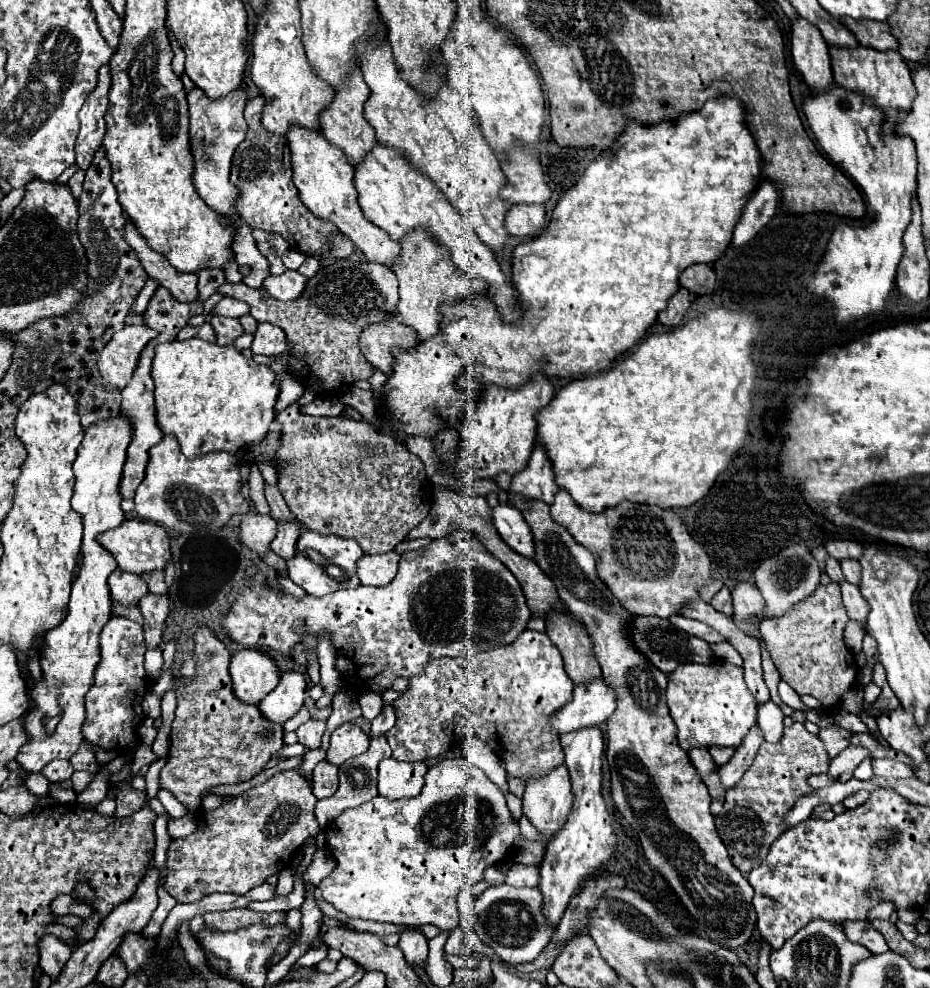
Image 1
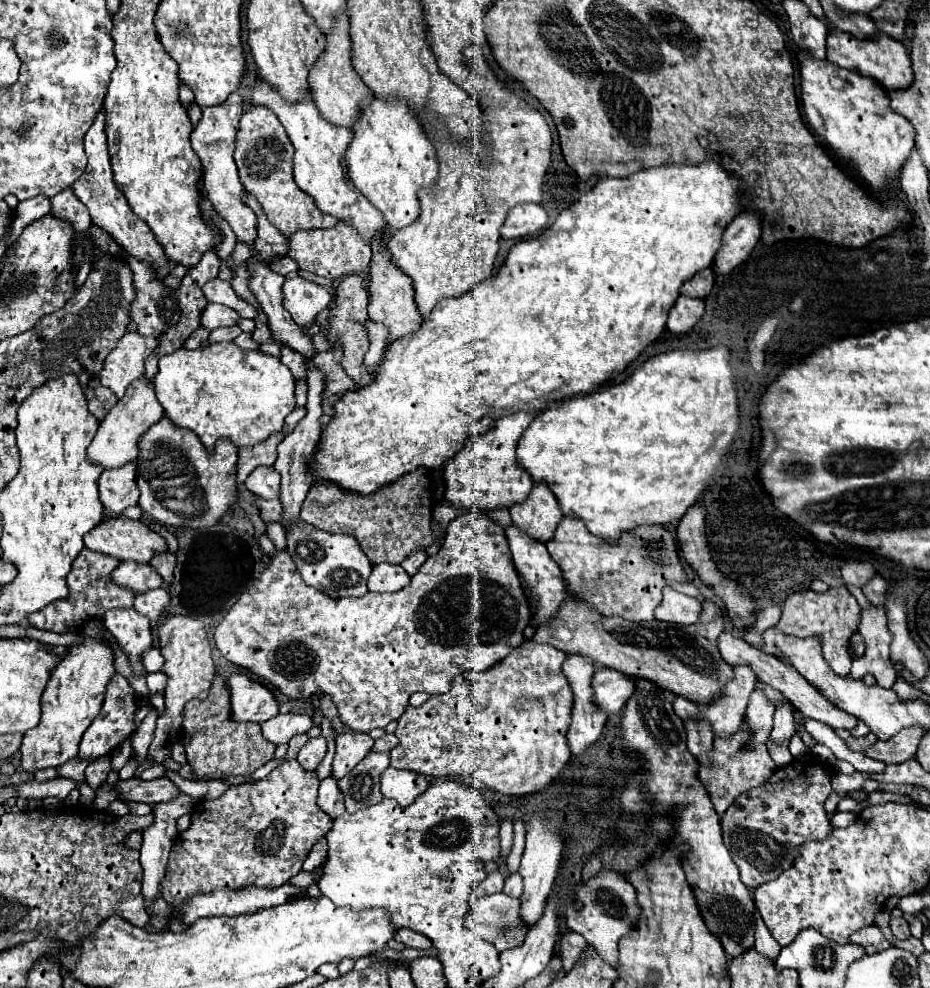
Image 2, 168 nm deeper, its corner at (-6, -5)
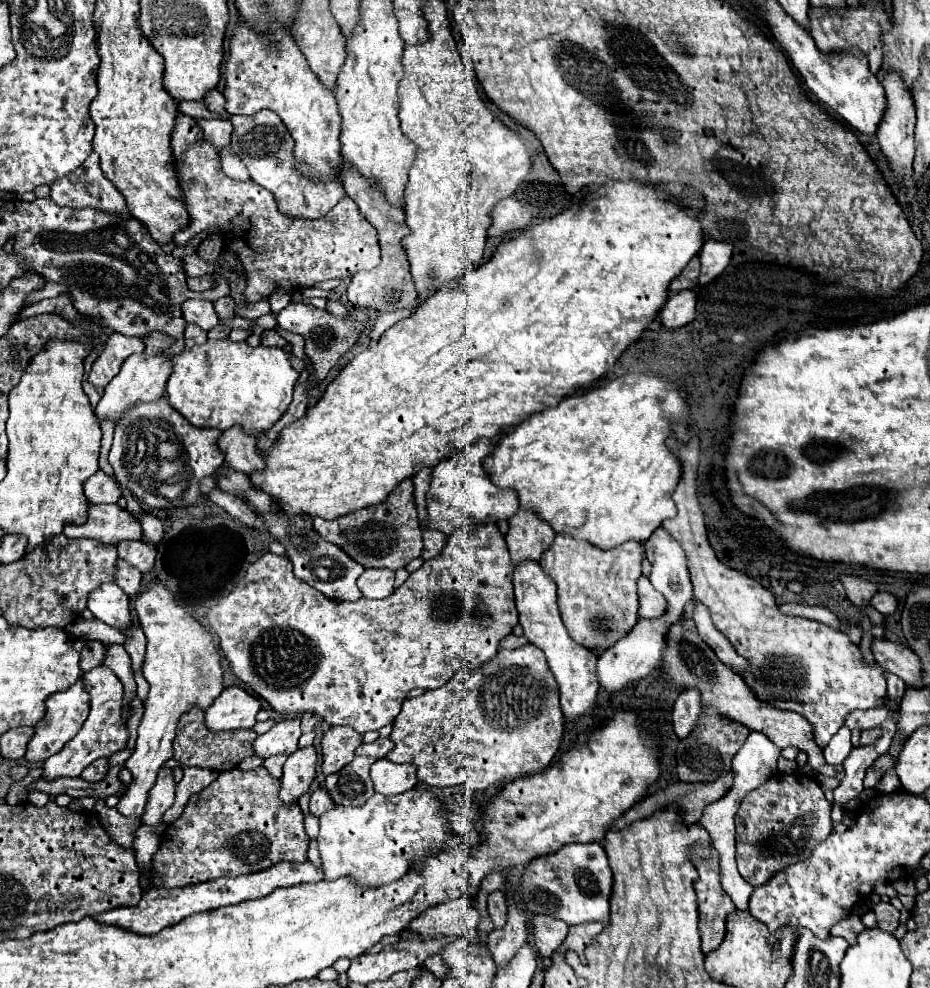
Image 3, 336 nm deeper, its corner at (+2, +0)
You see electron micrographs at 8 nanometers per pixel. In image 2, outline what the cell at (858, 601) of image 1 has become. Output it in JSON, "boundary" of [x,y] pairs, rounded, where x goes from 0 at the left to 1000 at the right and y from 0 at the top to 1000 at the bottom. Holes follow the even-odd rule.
{"boundary":[[[933,614],[927,616],[927,629],[923,641],[931,649],[929,665],[918,667],[914,683],[927,687],[931,681],[938,681],[946,695],[959,695],[963,691],[963,677],[957,667],[957,651],[959,641],[955,641],[951,614]]]}

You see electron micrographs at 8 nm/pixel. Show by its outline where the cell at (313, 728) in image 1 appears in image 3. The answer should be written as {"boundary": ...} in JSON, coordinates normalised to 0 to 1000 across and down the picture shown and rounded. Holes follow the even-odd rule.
{"boundary":[[[338,755],[320,757],[314,765],[310,765],[303,781],[303,794],[301,794],[301,808],[305,812],[320,810],[340,787],[340,771],[342,763]]]}

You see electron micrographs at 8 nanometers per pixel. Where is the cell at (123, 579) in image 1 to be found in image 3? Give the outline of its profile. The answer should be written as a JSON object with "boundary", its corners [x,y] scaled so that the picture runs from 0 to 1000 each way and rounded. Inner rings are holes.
{"boundary":[[[148,547],[140,549],[129,549],[127,551],[127,565],[138,569],[140,573],[148,575],[153,581],[161,579],[166,575],[166,565],[168,565],[168,555],[161,551],[153,551]]]}

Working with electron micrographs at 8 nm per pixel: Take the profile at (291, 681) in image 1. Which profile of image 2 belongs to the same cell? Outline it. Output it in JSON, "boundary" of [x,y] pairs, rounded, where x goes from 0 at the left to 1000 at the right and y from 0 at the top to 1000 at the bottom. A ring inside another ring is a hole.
{"boundary":[[[305,722],[305,724],[297,724],[290,730],[286,730],[282,734],[282,742],[290,752],[303,754],[303,752],[310,752],[316,744],[331,742],[333,736],[335,736],[335,726]]]}

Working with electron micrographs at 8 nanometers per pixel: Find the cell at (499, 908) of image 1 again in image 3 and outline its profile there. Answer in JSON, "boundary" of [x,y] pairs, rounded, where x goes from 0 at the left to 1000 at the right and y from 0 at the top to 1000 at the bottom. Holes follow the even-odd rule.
{"boundary":[[[490,909],[460,919],[454,927],[445,929],[439,935],[439,939],[458,949],[471,945],[480,945],[480,947],[501,945],[505,947],[508,953],[516,953],[514,949],[516,931],[518,925],[512,919],[512,909]]]}

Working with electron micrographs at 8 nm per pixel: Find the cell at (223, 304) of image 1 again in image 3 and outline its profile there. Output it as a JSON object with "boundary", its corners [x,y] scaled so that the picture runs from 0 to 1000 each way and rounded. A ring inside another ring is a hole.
{"boundary":[[[200,304],[196,312],[198,324],[213,328],[217,334],[228,334],[234,330],[234,320],[230,314],[230,308],[226,304]]]}

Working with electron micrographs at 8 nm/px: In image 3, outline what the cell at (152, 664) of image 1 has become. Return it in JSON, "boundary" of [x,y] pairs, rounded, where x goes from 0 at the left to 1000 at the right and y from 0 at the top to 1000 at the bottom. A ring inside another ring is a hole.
{"boundary":[[[82,628],[80,632],[73,632],[71,634],[71,640],[82,644],[82,646],[88,646],[88,648],[108,648],[108,650],[114,650],[114,652],[133,652],[135,646],[129,638],[123,638],[120,634],[108,630],[108,628]]]}

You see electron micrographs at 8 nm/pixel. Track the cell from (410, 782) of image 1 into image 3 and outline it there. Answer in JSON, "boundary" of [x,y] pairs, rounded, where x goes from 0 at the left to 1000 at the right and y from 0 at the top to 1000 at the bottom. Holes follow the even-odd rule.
{"boundary":[[[409,767],[398,777],[398,787],[402,791],[402,800],[417,804],[432,804],[447,796],[447,775],[443,773],[424,773],[415,767]]]}

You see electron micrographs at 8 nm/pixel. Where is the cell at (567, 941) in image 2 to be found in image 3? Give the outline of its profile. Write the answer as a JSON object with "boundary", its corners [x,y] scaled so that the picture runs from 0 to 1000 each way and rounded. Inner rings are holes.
{"boundary":[[[578,925],[572,929],[574,935],[574,955],[581,962],[583,968],[591,970],[611,947],[611,935],[606,935],[600,929]]]}

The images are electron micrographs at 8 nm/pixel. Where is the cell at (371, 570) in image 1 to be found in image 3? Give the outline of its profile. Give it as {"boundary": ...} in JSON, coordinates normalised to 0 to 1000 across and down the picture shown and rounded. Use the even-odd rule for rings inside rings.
{"boundary":[[[394,575],[385,585],[385,595],[394,605],[415,605],[424,599],[424,579],[417,575]]]}

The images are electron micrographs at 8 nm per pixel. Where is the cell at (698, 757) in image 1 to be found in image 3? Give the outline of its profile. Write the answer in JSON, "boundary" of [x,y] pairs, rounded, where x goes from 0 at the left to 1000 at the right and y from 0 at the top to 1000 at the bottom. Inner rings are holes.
{"boundary":[[[742,696],[740,700],[731,700],[731,704],[723,715],[723,733],[731,749],[740,747],[742,741],[751,735],[753,723],[755,723],[755,713],[748,696]]]}

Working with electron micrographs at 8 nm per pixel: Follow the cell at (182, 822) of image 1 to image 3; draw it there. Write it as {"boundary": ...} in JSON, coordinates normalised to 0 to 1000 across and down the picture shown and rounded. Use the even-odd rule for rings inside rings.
{"boundary":[[[196,777],[198,779],[198,787],[191,791],[189,796],[189,812],[185,814],[185,818],[181,818],[181,822],[176,822],[176,832],[178,834],[185,834],[187,830],[194,828],[194,824],[198,822],[200,818],[200,812],[202,808],[209,804],[209,802],[215,802],[219,800],[226,791],[232,789],[232,781],[228,779],[215,779],[215,777]]]}

